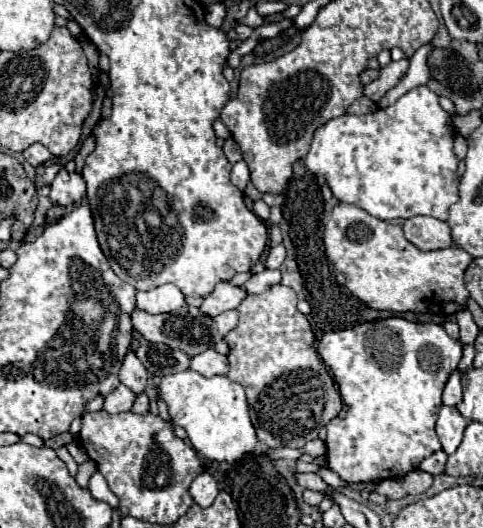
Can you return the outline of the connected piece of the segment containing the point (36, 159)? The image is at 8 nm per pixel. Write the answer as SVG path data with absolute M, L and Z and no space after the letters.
M32 144L30 148L24 150L24 158L26 158L26 162L30 162L32 166L42 166L44 162L48 162L48 160L52 158L52 154L50 154L50 150L48 150L46 146L42 146L42 144Z

